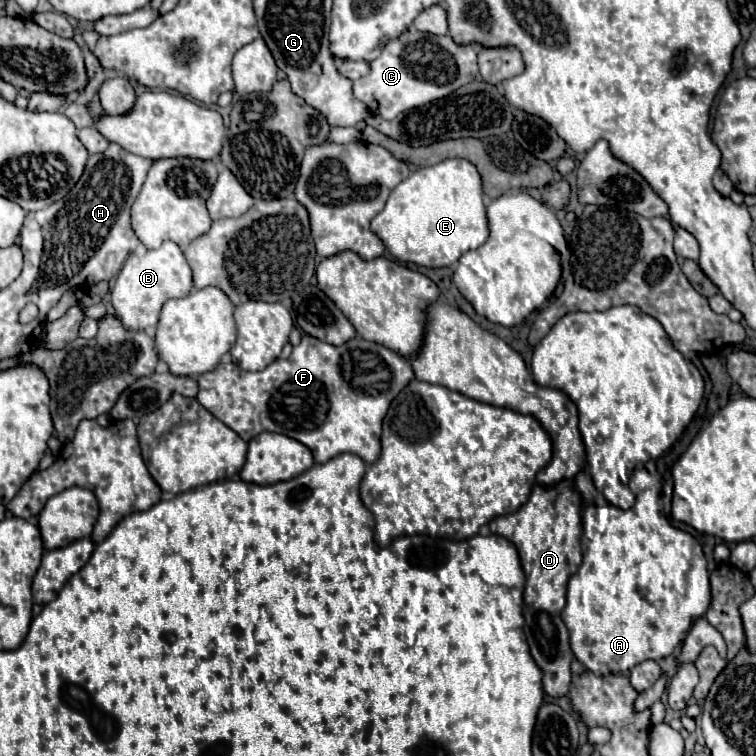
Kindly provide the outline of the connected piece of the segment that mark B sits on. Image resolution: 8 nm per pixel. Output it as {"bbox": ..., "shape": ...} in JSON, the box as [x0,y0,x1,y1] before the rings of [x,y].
{"bbox":[110,242,193,330],"shape":[[[163,242],[157,250],[147,250],[143,256],[131,254],[119,276],[115,278],[115,286],[110,292],[110,300],[125,328],[145,330],[147,326],[157,326],[161,306],[169,298],[183,298],[193,290],[191,268],[175,242]]]}

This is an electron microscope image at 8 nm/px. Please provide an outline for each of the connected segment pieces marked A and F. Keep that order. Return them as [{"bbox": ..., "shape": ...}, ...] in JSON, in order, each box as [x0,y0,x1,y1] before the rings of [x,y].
[{"bbox":[561,468,711,676],"shape":[[[645,468],[637,469],[630,478],[629,488],[637,496],[635,506],[629,510],[615,508],[604,497],[583,510],[583,564],[569,580],[567,606],[561,612],[575,658],[597,676],[627,674],[643,660],[671,656],[695,618],[703,616],[711,604],[710,576],[702,546],[689,532],[673,528],[667,522],[661,510],[659,478]]]},{"bbox":[197,334,415,464],"shape":[[[303,334],[301,342],[293,348],[287,360],[277,358],[261,372],[245,372],[233,362],[221,362],[215,370],[201,374],[197,402],[233,432],[237,432],[243,440],[251,440],[265,430],[279,432],[305,444],[313,452],[315,462],[323,464],[343,452],[351,452],[363,458],[367,464],[373,464],[381,452],[379,438],[383,418],[391,402],[413,378],[415,374],[411,362],[377,342],[353,338],[341,346],[333,346]]]}]

